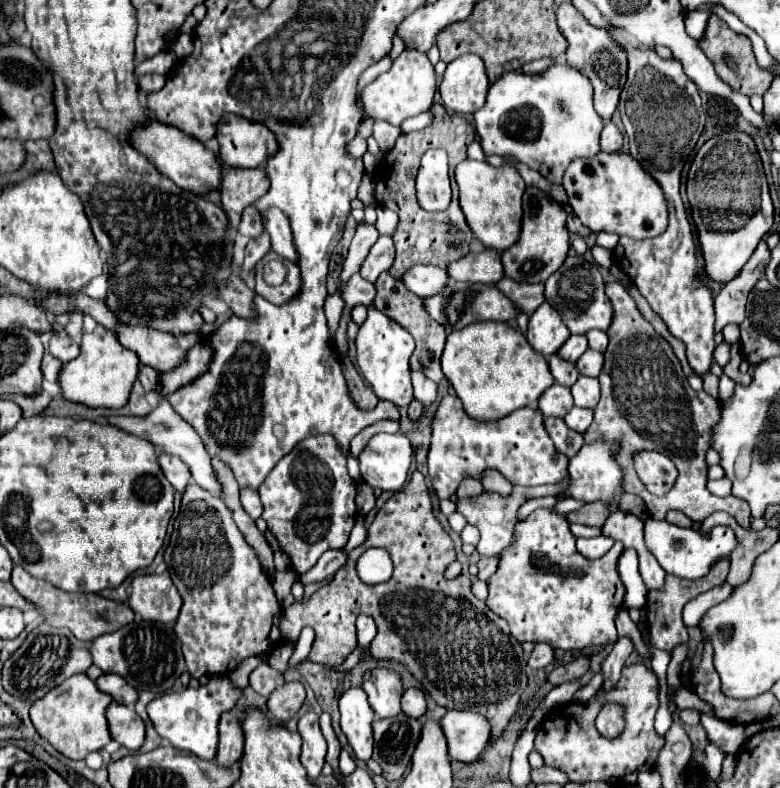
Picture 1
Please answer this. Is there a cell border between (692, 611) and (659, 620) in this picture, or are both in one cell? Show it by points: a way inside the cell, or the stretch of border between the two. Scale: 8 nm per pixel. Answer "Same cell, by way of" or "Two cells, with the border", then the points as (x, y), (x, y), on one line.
Two cells, with the border (687, 627), (683, 621), (684, 606), (690, 600), (696, 598), (696, 596), (708, 592), (708, 590), (712, 590), (712, 588), (721, 584)

